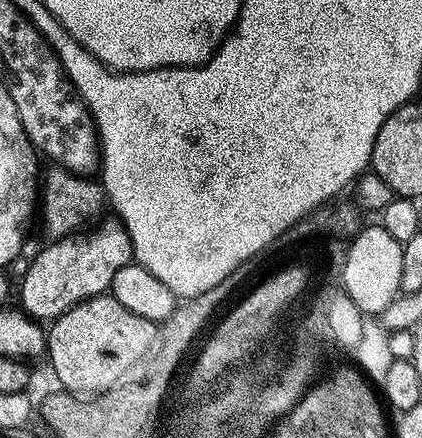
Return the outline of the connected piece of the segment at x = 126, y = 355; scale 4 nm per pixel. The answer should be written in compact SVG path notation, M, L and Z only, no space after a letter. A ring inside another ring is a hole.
M112 295L89 297L71 307L47 329L47 361L53 364L53 373L62 381L66 390L78 395L94 395L104 393L106 389L120 382L130 370L133 361L147 356L152 344L155 343L158 326L148 321L142 315L129 311L122 303L116 301Z

